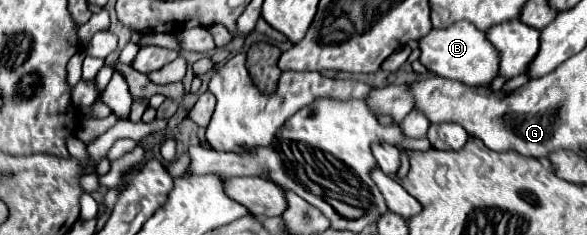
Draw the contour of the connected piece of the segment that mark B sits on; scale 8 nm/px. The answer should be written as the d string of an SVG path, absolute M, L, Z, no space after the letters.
M467 21L453 23L445 29L431 29L425 37L419 39L419 61L435 75L445 79L455 79L465 85L487 85L497 77L497 59L493 45L487 41L485 33L475 29L475 25Z

